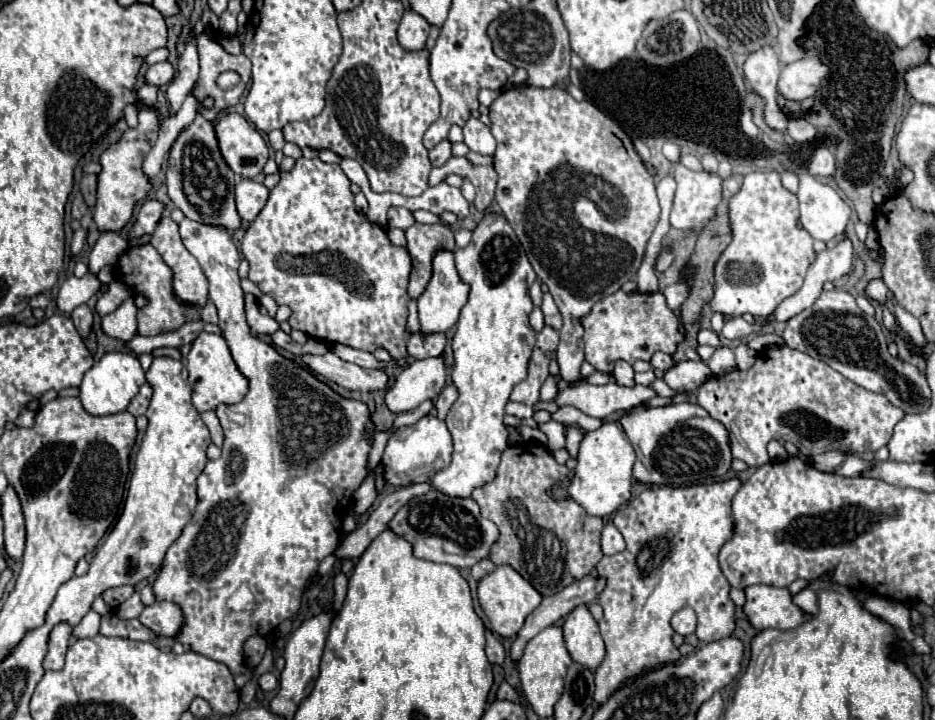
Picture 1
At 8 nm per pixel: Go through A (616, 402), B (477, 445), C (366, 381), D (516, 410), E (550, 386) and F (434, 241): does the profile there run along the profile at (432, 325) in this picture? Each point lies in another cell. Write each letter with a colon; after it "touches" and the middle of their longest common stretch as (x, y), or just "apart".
A: apart
B: touches (461, 281)
C: apart
D: apart
E: apart
F: touches (432, 269)

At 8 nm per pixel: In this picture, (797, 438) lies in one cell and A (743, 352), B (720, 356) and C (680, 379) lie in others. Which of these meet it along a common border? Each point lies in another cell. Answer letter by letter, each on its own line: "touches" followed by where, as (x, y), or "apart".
A: touches (751, 366)
B: touches (724, 373)
C: touches (703, 383)

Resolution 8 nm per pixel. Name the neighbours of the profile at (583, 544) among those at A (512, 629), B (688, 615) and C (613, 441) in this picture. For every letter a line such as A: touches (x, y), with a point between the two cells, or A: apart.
A: touches (522, 577)
B: apart
C: touches (583, 508)

